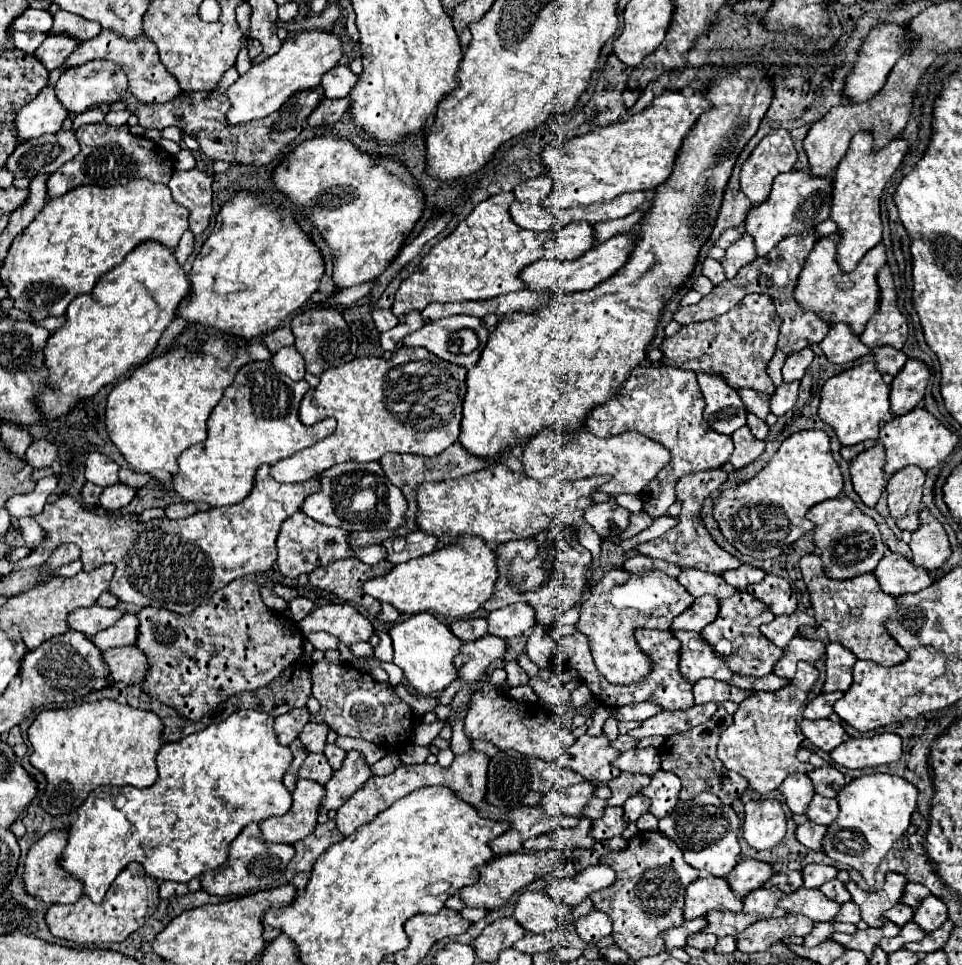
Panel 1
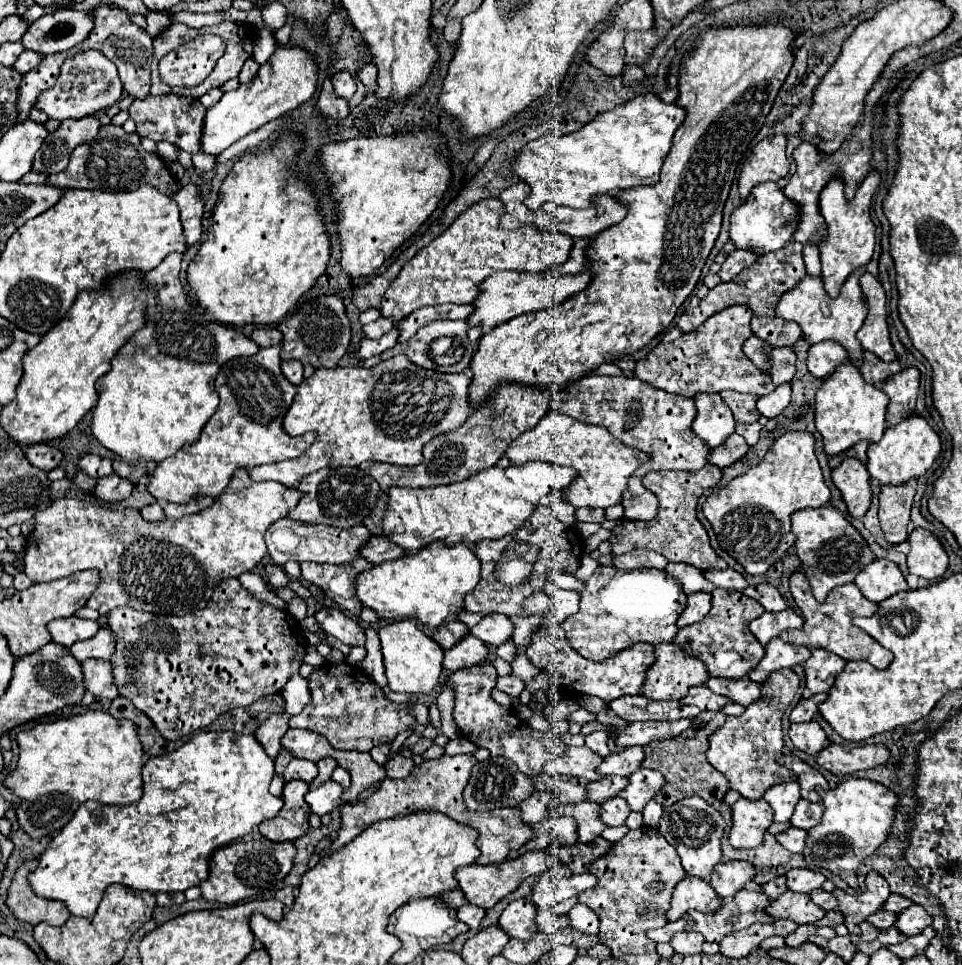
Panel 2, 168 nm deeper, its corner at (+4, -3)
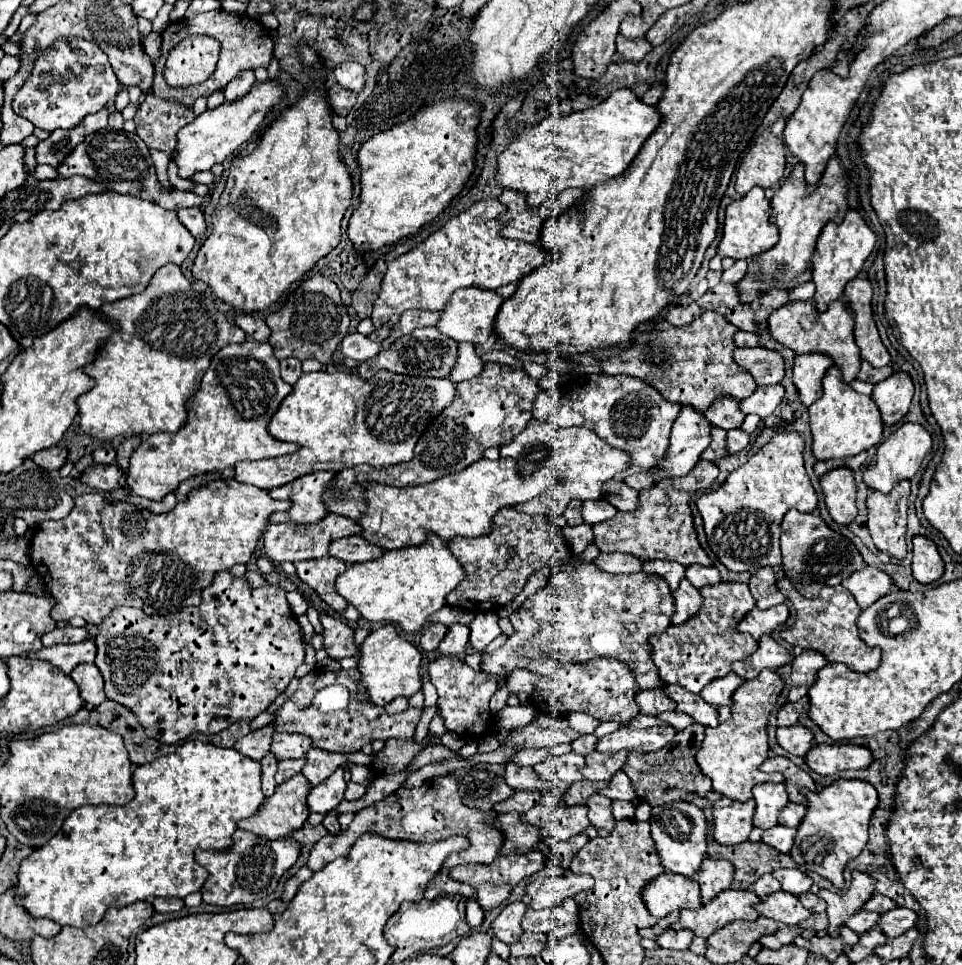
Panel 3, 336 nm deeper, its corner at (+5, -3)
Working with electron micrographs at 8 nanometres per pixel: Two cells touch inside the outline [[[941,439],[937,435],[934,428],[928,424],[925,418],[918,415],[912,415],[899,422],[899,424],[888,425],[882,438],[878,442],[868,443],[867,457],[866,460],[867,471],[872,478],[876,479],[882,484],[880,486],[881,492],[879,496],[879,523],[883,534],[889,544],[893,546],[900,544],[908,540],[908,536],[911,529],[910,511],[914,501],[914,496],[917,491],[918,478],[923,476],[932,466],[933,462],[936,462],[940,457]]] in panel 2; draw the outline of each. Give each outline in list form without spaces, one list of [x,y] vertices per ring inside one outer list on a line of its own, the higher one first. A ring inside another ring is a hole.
[[[912,415],[899,422],[888,425],[878,442],[868,443],[866,460],[867,471],[872,478],[882,484],[900,485],[910,479],[923,476],[940,457],[941,439],[925,418]]]
[[[918,479],[900,485],[881,485],[879,496],[879,523],[889,544],[893,546],[908,540],[911,529],[910,511],[917,491]]]

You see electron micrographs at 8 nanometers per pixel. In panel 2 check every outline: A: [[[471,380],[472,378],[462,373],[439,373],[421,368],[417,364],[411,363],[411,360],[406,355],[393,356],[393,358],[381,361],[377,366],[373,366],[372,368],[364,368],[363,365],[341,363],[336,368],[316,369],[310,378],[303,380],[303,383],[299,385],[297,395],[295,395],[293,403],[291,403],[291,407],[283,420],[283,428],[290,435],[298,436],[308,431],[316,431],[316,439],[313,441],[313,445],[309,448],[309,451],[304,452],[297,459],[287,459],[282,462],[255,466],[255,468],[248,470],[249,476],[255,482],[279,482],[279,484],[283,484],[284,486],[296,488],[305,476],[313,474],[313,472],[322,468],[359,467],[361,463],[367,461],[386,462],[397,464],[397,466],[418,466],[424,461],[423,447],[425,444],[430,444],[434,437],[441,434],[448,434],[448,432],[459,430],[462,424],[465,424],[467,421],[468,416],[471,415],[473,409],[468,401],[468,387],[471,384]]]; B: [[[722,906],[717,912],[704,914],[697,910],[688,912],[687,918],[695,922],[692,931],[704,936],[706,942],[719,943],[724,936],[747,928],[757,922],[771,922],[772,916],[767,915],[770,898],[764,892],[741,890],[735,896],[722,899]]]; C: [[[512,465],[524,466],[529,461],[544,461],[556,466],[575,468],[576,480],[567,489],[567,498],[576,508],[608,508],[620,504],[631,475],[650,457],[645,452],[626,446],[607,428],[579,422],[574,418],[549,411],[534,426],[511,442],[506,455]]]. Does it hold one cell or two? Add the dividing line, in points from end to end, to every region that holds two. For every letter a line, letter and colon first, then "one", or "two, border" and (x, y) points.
A: one
B: one
C: one

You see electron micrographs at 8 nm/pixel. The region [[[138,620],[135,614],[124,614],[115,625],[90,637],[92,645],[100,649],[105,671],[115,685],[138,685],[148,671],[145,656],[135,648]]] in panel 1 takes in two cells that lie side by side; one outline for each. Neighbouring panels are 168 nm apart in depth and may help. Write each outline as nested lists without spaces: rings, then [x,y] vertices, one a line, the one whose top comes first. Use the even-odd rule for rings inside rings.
[[[127,613],[118,619],[115,625],[90,638],[92,645],[102,652],[111,648],[135,646],[137,632],[138,620],[136,615]]]
[[[134,646],[106,649],[102,651],[101,659],[104,661],[105,671],[117,686],[138,685],[148,671],[145,656]]]

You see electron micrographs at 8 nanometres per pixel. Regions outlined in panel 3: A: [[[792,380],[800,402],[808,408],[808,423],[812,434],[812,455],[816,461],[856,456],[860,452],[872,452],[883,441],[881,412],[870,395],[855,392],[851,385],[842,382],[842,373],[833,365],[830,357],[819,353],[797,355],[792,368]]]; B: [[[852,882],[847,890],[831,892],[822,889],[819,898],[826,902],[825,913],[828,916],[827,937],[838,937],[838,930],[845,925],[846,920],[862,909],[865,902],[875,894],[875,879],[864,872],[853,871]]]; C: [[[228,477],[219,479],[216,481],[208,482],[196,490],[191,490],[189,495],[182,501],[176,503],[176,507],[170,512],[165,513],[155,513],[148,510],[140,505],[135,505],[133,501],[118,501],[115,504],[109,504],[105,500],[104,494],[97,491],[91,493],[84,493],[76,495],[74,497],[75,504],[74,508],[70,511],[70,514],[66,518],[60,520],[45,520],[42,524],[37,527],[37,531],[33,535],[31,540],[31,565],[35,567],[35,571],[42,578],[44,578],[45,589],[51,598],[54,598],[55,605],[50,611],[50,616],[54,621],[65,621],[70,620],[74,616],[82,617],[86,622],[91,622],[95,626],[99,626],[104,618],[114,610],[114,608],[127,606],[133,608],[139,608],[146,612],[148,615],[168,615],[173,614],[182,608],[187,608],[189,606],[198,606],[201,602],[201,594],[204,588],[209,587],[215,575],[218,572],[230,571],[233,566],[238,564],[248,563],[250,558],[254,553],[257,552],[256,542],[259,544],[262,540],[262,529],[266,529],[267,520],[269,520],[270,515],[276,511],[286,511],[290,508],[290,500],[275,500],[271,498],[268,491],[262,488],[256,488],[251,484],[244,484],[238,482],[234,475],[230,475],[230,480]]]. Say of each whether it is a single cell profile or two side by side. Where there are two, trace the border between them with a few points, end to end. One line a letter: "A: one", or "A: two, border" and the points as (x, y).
A: two, border (833, 365), (823, 374), (821, 379), (821, 396), (807, 407)
B: one
C: one

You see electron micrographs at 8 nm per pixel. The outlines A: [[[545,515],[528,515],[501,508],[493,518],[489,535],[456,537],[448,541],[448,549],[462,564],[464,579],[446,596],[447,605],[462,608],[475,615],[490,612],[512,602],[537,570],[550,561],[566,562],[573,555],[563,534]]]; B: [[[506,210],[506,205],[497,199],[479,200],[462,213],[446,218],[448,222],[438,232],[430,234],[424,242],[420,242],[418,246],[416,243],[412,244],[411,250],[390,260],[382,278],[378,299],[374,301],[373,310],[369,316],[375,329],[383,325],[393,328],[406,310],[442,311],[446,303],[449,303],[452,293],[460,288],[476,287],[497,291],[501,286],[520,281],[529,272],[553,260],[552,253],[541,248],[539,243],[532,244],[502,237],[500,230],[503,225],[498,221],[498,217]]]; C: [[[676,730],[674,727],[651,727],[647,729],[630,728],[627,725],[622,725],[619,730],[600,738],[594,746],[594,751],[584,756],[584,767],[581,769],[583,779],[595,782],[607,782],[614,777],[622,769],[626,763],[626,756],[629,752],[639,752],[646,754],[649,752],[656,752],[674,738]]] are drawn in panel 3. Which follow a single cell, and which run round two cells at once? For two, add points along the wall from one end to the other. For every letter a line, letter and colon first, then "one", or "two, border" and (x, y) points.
A: one
B: one
C: two, border (595, 750), (615, 752), (624, 749), (628, 753)

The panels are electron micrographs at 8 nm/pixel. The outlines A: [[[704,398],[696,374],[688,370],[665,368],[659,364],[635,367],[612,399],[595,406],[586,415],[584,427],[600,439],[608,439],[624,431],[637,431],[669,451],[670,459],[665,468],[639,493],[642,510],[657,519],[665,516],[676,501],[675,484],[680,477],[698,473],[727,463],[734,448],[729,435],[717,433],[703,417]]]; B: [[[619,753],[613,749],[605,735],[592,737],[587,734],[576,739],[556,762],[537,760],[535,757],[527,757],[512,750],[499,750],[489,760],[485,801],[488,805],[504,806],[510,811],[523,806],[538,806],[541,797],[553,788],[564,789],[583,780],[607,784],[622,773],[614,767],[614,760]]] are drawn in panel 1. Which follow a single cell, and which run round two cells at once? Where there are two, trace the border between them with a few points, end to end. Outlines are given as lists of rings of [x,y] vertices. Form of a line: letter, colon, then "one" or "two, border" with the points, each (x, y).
A: one
B: two, border (555, 762), (565, 768), (574, 770), (584, 779)

